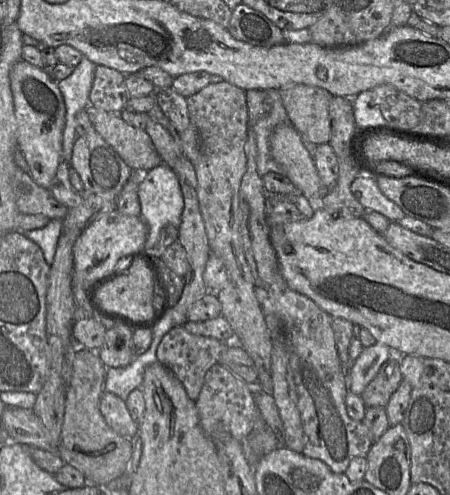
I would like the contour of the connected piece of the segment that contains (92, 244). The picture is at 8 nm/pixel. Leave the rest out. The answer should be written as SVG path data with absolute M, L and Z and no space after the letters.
M117 209L86 226L78 237L73 249L73 287L86 287L94 279L110 272L122 259L148 251L144 248L147 236L148 225L141 216L125 215Z

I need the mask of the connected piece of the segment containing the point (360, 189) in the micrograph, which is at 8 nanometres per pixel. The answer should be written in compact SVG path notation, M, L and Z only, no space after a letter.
M361 172L352 182L351 192L366 211L380 213L391 222L405 217L402 209L381 192L376 179L365 173Z

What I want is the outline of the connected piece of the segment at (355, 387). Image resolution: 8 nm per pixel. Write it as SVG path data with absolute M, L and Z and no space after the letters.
M377 343L365 348L352 363L347 373L348 391L361 396L367 385L377 375L381 366L390 359L391 350L384 344Z

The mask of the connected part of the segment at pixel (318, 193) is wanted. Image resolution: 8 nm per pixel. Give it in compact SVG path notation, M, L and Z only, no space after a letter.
M290 123L278 125L270 138L274 160L282 166L285 176L315 205L329 191L321 184L315 163L306 149L301 134Z

